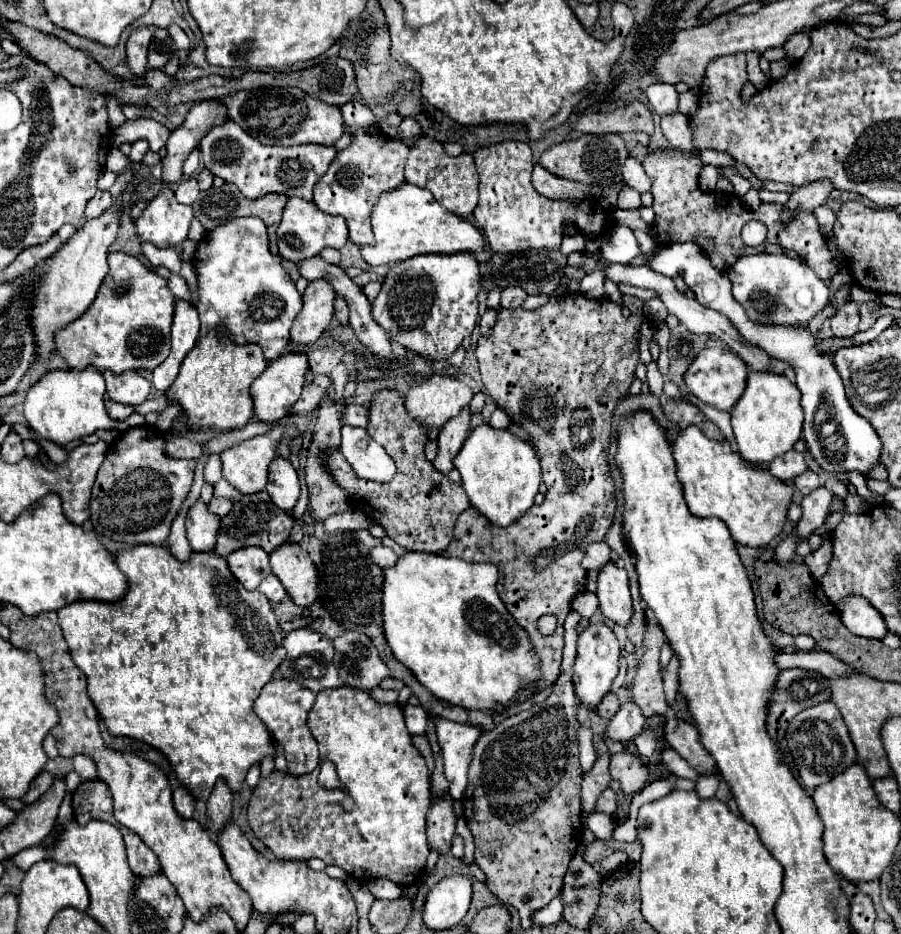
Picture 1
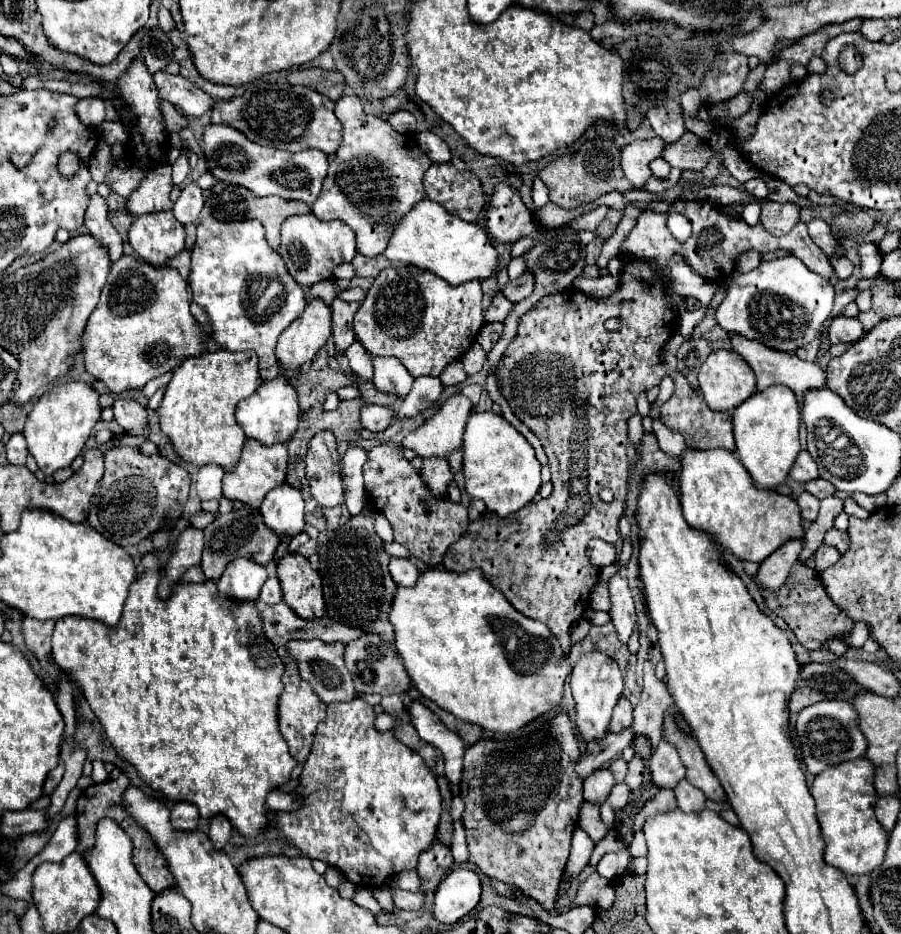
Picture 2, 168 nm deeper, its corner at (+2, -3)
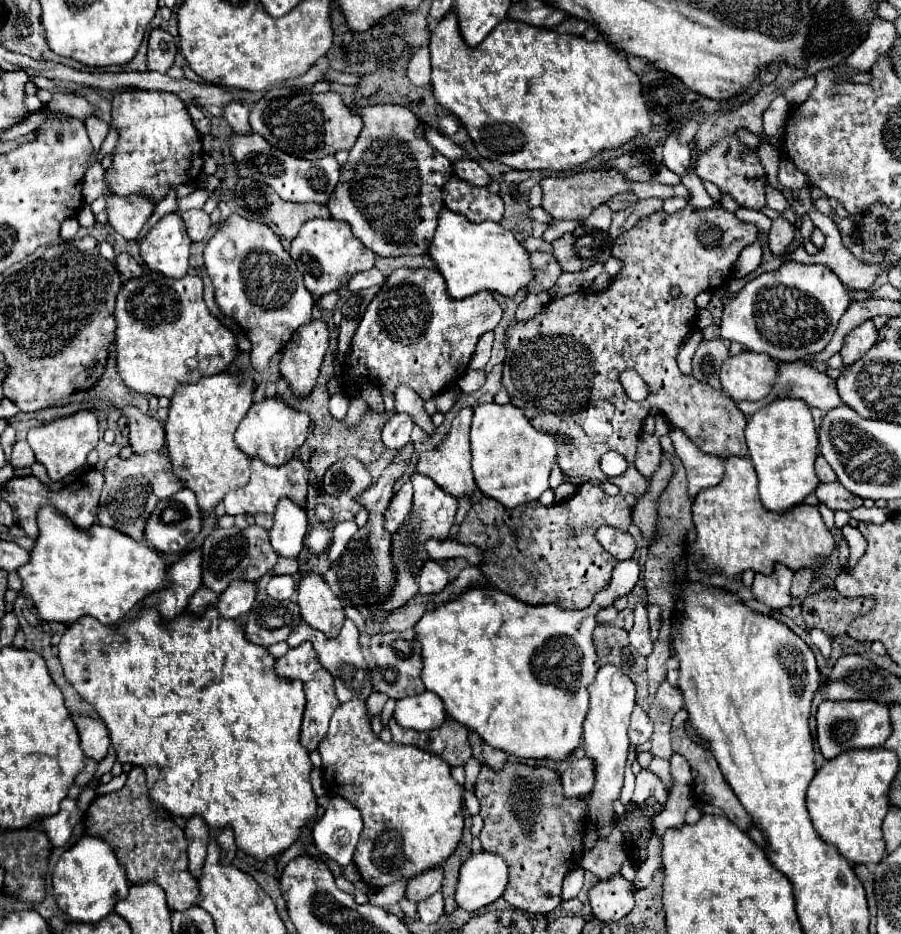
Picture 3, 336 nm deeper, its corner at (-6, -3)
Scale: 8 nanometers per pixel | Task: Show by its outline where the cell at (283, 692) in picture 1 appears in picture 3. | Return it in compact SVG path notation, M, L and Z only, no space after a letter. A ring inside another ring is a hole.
M308 641L300 643L298 647L288 649L288 653L284 657L276 659L276 675L294 677L294 679L300 679L304 683L304 693L306 693L308 703L306 703L306 709L304 709L300 743L308 751L316 751L318 743L328 733L328 721L330 721L334 709L340 705L340 701L334 695L334 679L332 679L332 675L328 675L328 671L324 671L324 667L320 667L320 661L316 661L316 651L314 651L312 643L308 643Z

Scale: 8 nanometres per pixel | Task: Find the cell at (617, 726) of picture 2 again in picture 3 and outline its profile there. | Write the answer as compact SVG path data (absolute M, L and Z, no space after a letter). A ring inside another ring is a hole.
M634 707L634 713L632 713L632 721L630 721L630 743L632 745L642 745L646 741L650 741L654 733L654 727L652 727L652 721L648 717L648 713L642 709L642 707Z

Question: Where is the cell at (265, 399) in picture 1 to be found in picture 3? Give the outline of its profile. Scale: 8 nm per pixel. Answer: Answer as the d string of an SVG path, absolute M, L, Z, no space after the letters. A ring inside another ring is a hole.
M264 399L248 409L246 417L240 421L240 425L236 429L234 443L240 447L242 453L246 453L246 457L250 457L250 459L258 457L266 465L280 467L280 465L288 463L294 457L294 453L302 447L302 443L306 441L308 425L310 425L310 417L306 413L300 413L300 411L288 407L280 399Z

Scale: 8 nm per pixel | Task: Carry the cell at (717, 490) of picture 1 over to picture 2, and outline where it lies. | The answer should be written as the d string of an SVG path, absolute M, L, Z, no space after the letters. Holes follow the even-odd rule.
M686 449L680 465L680 503L684 519L692 527L714 535L716 541L738 559L760 563L784 541L804 537L796 501L788 495L756 487L734 453L724 449Z

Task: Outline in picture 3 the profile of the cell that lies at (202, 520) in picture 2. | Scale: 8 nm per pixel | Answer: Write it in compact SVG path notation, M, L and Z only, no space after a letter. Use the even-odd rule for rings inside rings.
M182 489L176 495L158 503L156 511L150 515L148 523L144 525L144 535L150 547L160 553L184 553L188 543L200 533L202 529L202 515L196 505L196 497L190 489ZM164 507L174 507L180 511L182 519L176 523L162 523L160 513Z

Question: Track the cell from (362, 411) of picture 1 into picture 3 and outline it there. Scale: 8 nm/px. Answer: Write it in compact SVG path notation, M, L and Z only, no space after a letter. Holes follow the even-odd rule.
M394 413L382 429L382 441L388 449L402 449L410 441L410 431L412 419L408 419L404 413Z

